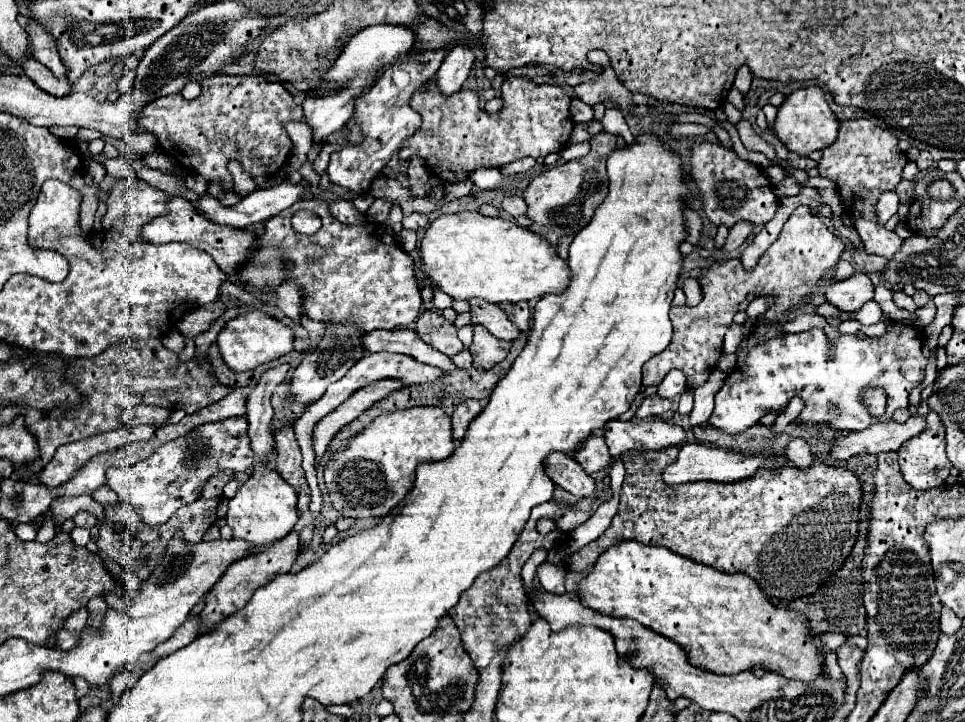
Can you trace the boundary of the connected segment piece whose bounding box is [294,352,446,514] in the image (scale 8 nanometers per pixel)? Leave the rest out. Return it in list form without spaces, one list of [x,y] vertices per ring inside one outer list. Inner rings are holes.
[[[378,352],[378,354],[366,354],[360,362],[356,362],[348,374],[344,376],[344,380],[338,380],[334,384],[328,386],[326,394],[312,402],[306,410],[306,414],[294,424],[294,432],[296,432],[296,440],[300,444],[300,452],[302,452],[302,468],[304,468],[304,474],[306,474],[306,480],[308,480],[308,486],[310,486],[310,496],[312,496],[312,502],[310,502],[310,510],[314,514],[320,512],[320,506],[322,506],[322,492],[318,488],[318,482],[316,482],[316,470],[314,470],[314,448],[312,448],[312,432],[314,432],[314,424],[318,420],[322,420],[328,412],[336,410],[340,402],[344,402],[348,396],[352,396],[352,392],[376,382],[376,380],[384,380],[384,378],[394,378],[394,380],[400,380],[404,384],[424,384],[424,382],[438,382],[446,372],[440,370],[440,368],[434,368],[434,366],[428,366],[428,364],[422,364],[418,360],[414,360],[412,356],[406,356],[406,354],[392,354],[392,352]]]

